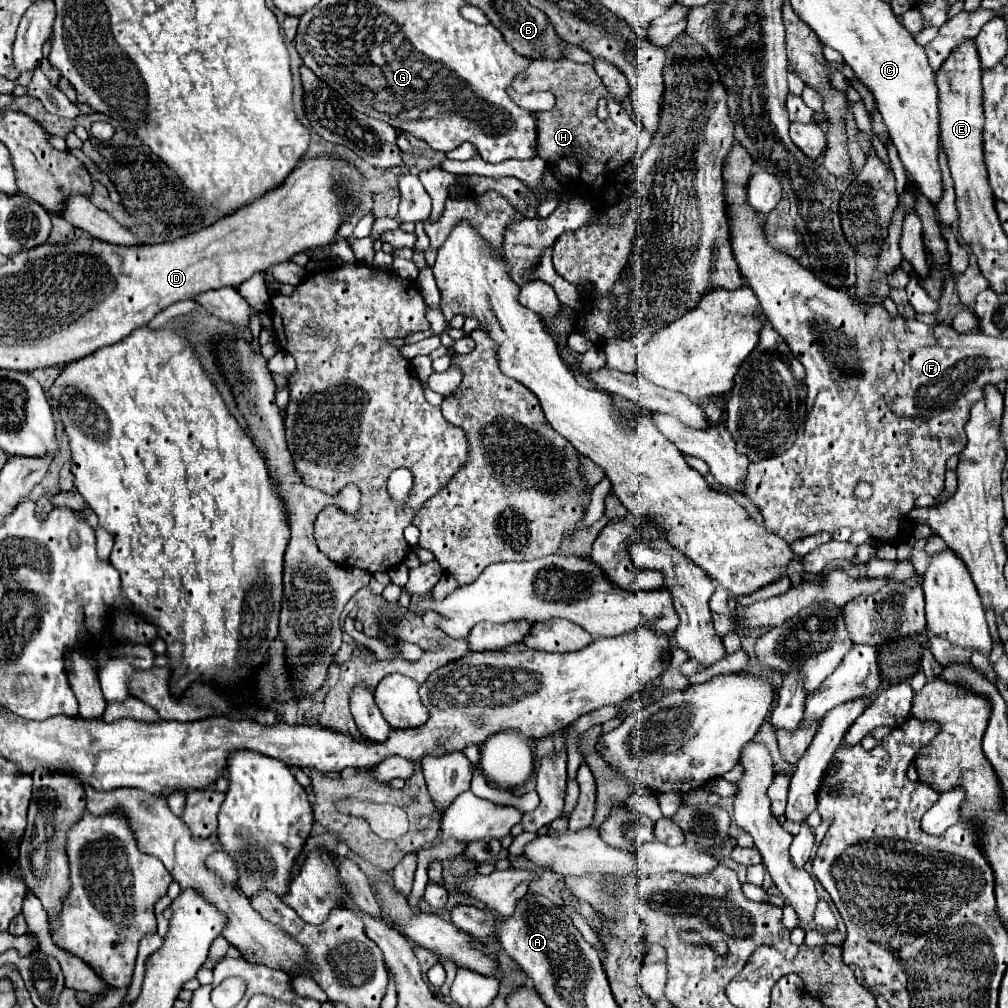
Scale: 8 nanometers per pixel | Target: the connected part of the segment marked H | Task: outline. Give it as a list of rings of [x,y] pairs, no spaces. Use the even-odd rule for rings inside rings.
[[[539,57],[535,59],[523,75],[515,77],[513,89],[517,93],[535,93],[535,91],[551,91],[557,97],[557,103],[551,111],[539,111],[539,145],[537,153],[543,157],[551,167],[555,165],[571,183],[573,191],[579,189],[591,189],[593,193],[601,193],[605,190],[604,181],[613,177],[611,171],[615,171],[619,165],[623,165],[627,159],[633,157],[637,145],[635,137],[641,131],[641,125],[635,123],[627,111],[623,109],[623,103],[615,101],[595,69],[591,65],[575,63],[571,59],[549,59]],[[599,97],[607,99],[609,117],[601,121],[597,117],[597,101]]]

